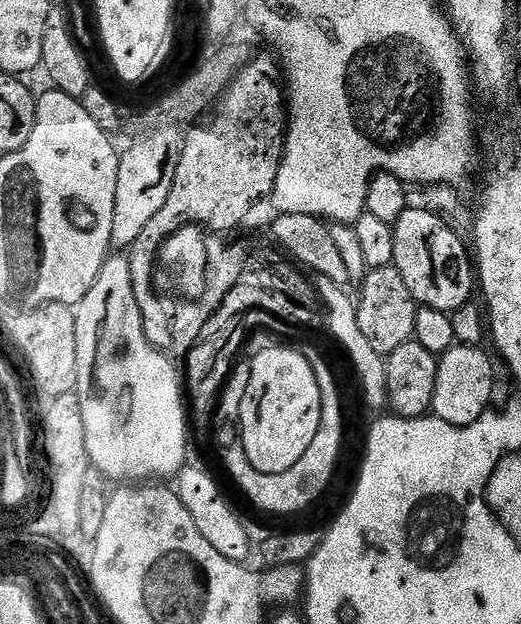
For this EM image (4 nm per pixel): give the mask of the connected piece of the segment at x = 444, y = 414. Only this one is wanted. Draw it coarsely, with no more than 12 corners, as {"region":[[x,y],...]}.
{"region":[[476,346],[440,355],[431,410],[470,426],[490,409],[493,362]]}

